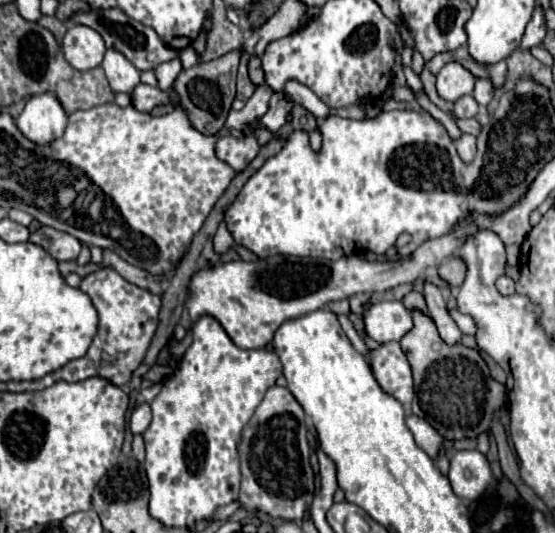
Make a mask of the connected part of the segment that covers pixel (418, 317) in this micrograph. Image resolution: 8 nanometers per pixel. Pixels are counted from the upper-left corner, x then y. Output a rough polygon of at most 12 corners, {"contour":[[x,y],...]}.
{"contour":[[412,311],[412,413],[448,441],[490,433],[506,387]]}

